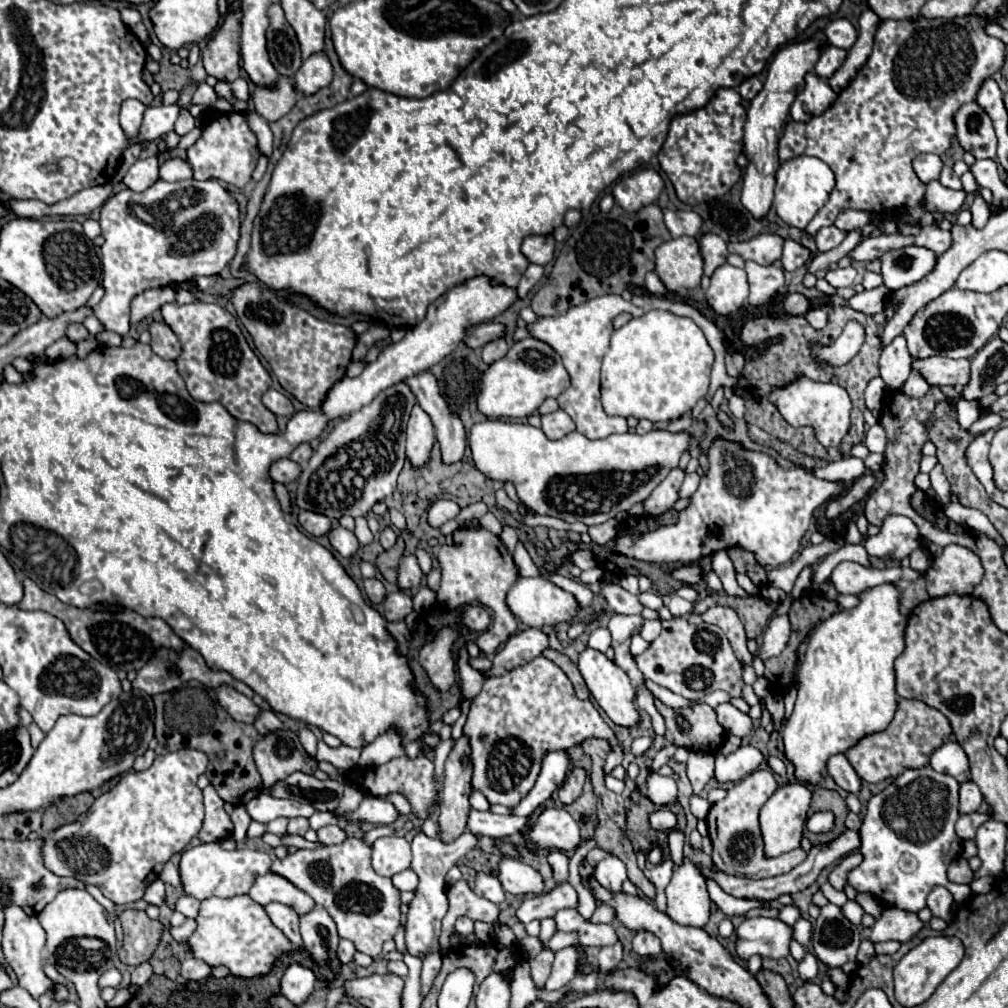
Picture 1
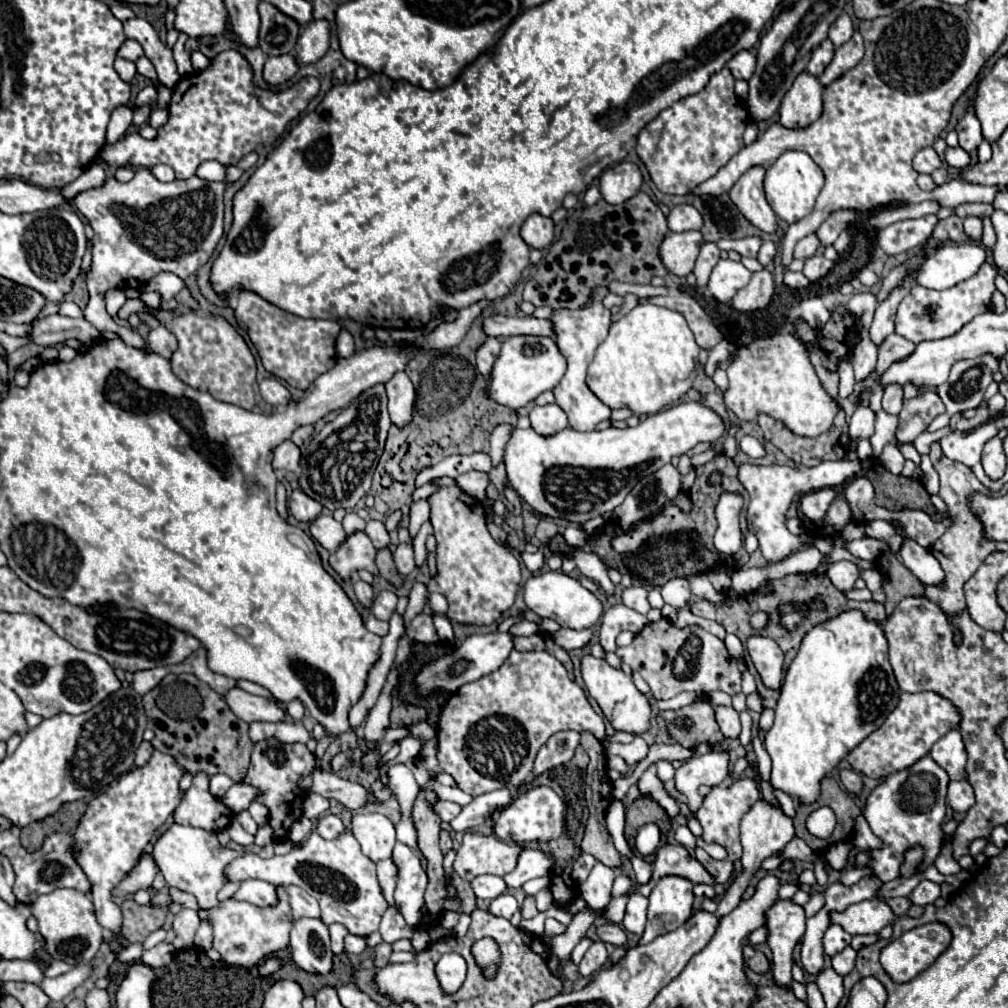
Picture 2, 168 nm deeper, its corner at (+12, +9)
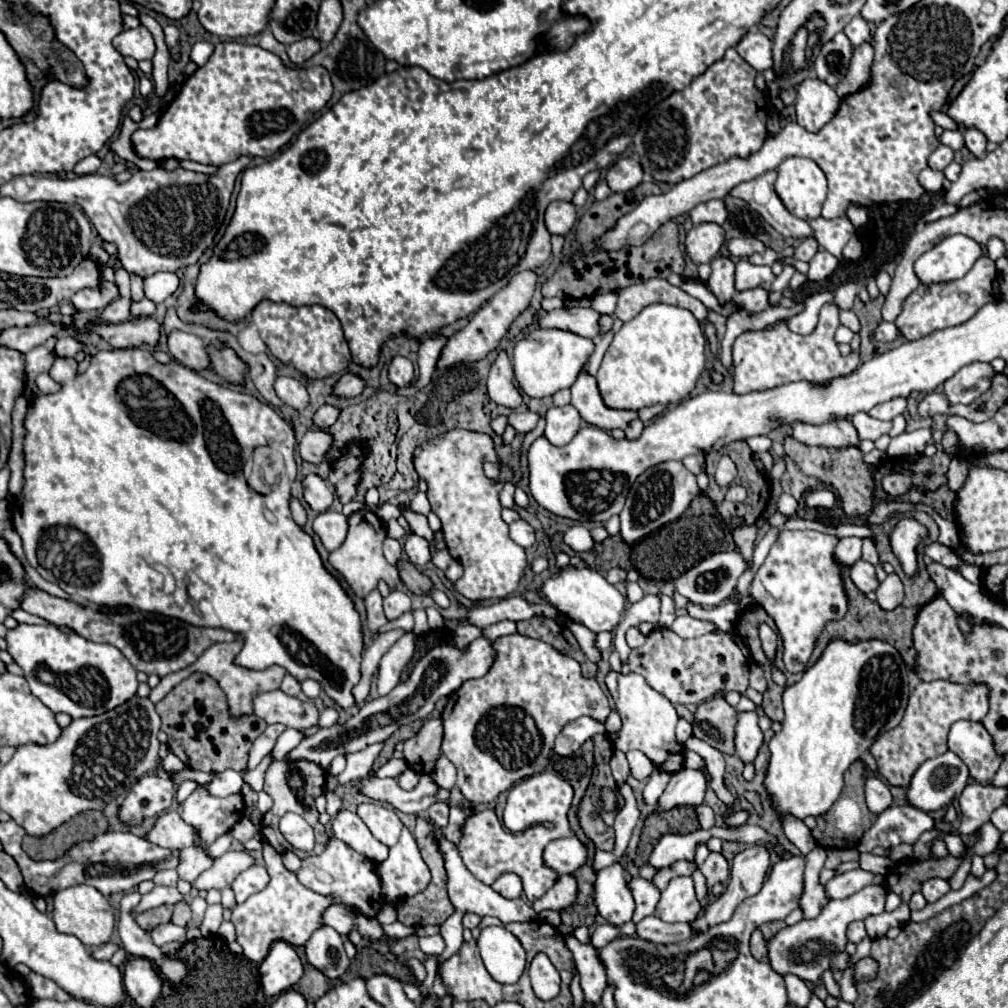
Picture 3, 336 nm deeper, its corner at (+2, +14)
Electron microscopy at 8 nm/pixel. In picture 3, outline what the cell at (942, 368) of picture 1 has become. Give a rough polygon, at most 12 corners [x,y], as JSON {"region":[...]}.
{"region":[[883,322],[875,330],[875,340],[893,342],[899,330],[891,322]]}

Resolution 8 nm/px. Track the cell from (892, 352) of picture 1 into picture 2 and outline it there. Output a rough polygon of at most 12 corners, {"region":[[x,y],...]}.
{"region":[[907,273],[887,299],[877,303],[871,339],[879,345],[893,333],[897,305],[915,283]]}

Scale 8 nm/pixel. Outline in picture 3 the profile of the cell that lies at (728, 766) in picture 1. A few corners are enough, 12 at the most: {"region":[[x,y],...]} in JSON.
{"region":[[681,768],[671,776],[657,810],[699,806],[703,770]]}

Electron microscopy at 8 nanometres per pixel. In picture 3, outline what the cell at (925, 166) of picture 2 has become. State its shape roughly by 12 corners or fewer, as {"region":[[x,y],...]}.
{"region":[[939,144],[929,156],[933,170],[945,170],[953,162],[953,150]]}

